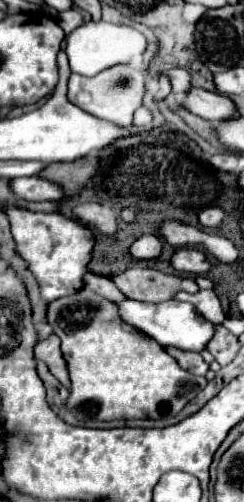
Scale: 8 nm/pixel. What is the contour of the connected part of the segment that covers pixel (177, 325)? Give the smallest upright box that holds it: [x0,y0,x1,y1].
[116,301,214,351]

